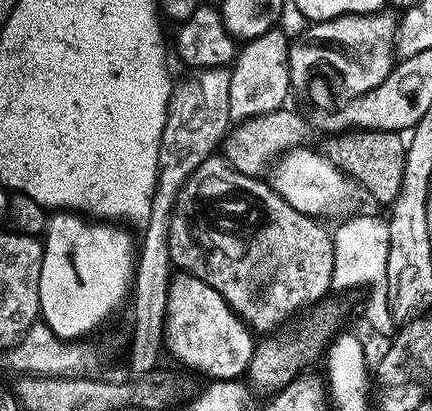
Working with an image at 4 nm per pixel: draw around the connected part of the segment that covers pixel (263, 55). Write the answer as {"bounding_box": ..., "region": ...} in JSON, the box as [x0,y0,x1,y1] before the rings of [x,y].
{"bounding_box":[229,28,290,123],"region":[[[280,28],[259,35],[254,41],[244,42],[231,66],[231,95],[229,96],[229,120],[233,123],[249,121],[252,117],[267,115],[286,104],[289,88],[290,38],[281,34]]]}

